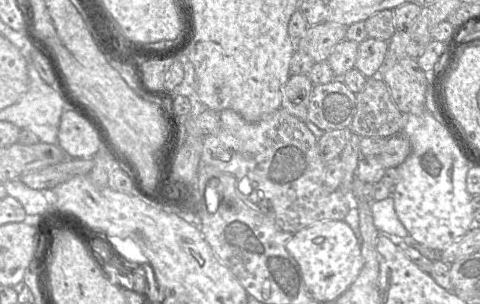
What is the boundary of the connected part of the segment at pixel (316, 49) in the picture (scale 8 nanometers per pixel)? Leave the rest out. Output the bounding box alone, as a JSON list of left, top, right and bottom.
[296,21,347,63]

